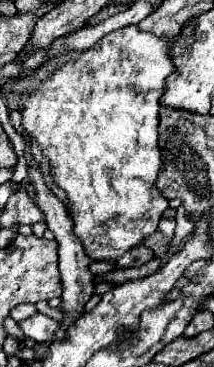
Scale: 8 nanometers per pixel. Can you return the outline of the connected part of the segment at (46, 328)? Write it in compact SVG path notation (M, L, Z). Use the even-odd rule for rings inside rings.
M34 313L26 321L22 321L20 327L22 327L22 331L24 331L26 337L30 337L30 339L34 339L38 343L50 341L56 335L56 329L60 329L60 325L56 325L54 319L46 317L42 313Z

